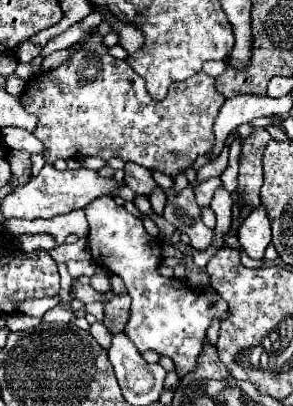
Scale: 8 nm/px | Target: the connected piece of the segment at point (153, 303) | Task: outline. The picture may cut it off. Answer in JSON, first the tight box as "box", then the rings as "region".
{"box":[84,198,228,380],"region":[[[96,198],[88,204],[88,208],[84,208],[84,212],[90,224],[88,244],[94,264],[120,276],[128,288],[128,296],[132,298],[130,320],[124,334],[140,352],[154,350],[160,356],[168,356],[176,366],[178,378],[182,380],[186,374],[196,370],[210,324],[228,316],[228,302],[220,296],[210,298],[206,292],[184,290],[184,282],[178,278],[160,276],[158,266],[162,260],[162,244],[144,230],[140,218],[118,206],[114,198]]]}

